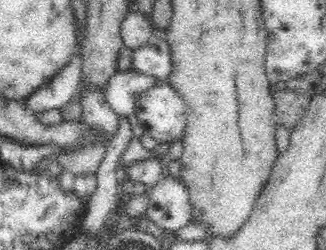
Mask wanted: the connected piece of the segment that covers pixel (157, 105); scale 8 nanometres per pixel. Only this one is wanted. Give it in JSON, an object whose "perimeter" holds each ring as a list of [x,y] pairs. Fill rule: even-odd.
{"perimeter":[[[167,81],[143,92],[136,100],[133,112],[145,136],[162,145],[182,138],[186,108],[185,102]]]}

